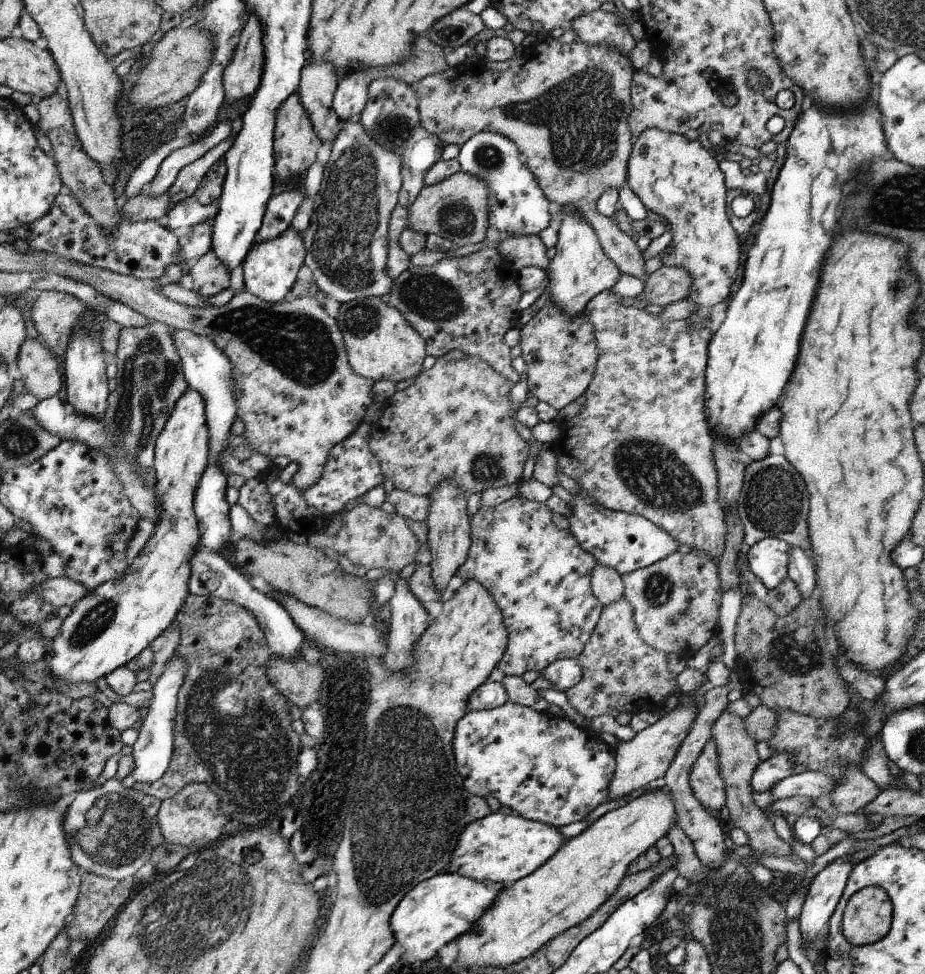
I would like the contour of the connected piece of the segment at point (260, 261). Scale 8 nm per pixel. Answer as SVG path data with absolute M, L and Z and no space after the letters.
M290 227L278 238L262 244L253 244L244 261L243 276L245 290L269 303L282 302L298 278L298 270L305 264L307 250L302 234Z

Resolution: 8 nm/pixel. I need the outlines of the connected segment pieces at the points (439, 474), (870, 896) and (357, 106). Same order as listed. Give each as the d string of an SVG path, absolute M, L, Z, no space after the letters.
M465 353L461 359L436 357L432 368L422 371L410 386L396 391L381 404L382 416L376 421L378 427L372 430L370 445L385 478L392 480L398 490L426 496L444 480L456 482L467 495L521 483L529 442L520 437L514 426L521 404L511 401L513 386L482 358Z
M863 887L848 900L840 930L852 946L871 945L888 934L892 915L893 904L883 888Z
M352 70L338 81L334 96L333 109L342 122L352 120L366 108L367 93L370 86L364 82L363 72Z

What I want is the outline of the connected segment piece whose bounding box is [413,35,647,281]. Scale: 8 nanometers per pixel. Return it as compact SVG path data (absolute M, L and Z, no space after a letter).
M545 35L543 39L539 40L536 47L529 47L528 51L521 57L514 56L505 61L491 61L485 55L477 62L456 65L454 67L449 67L448 70L444 70L444 72L425 76L413 87L419 102L421 125L428 130L430 134L438 137L443 143L443 146L449 144L462 145L469 138L472 138L472 135L478 134L478 132L496 132L512 140L521 152L525 165L532 171L532 174L536 176L536 180L540 183L540 188L542 188L544 196L546 196L550 202L556 202L560 205L576 206L578 211L583 214L585 219L596 231L600 246L602 246L608 258L612 259L612 262L614 262L622 273L636 276L636 278L640 278L640 280L644 281L647 278L647 274L644 272L646 257L642 254L642 251L638 249L636 242L628 236L628 234L623 233L618 227L617 221L614 221L611 216L606 216L605 212L601 211L597 206L598 198L600 198L600 195L606 192L608 188L620 190L620 188L626 184L627 164L633 149L634 141L632 134L630 134L630 130L628 130L628 116L630 116L630 112L632 112L630 86L632 86L632 77L635 73L630 59L626 58L624 54L620 54L618 50L610 50L606 44L594 44L594 46L592 46L592 44L586 44L586 42L567 44L560 42L560 40L550 35Z

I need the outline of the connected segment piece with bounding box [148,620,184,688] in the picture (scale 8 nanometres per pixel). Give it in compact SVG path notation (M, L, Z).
M176 620L150 644L150 648L154 652L154 664L150 667L150 676L148 678L152 688L158 682L162 672L164 672L166 662L183 644L179 623Z

